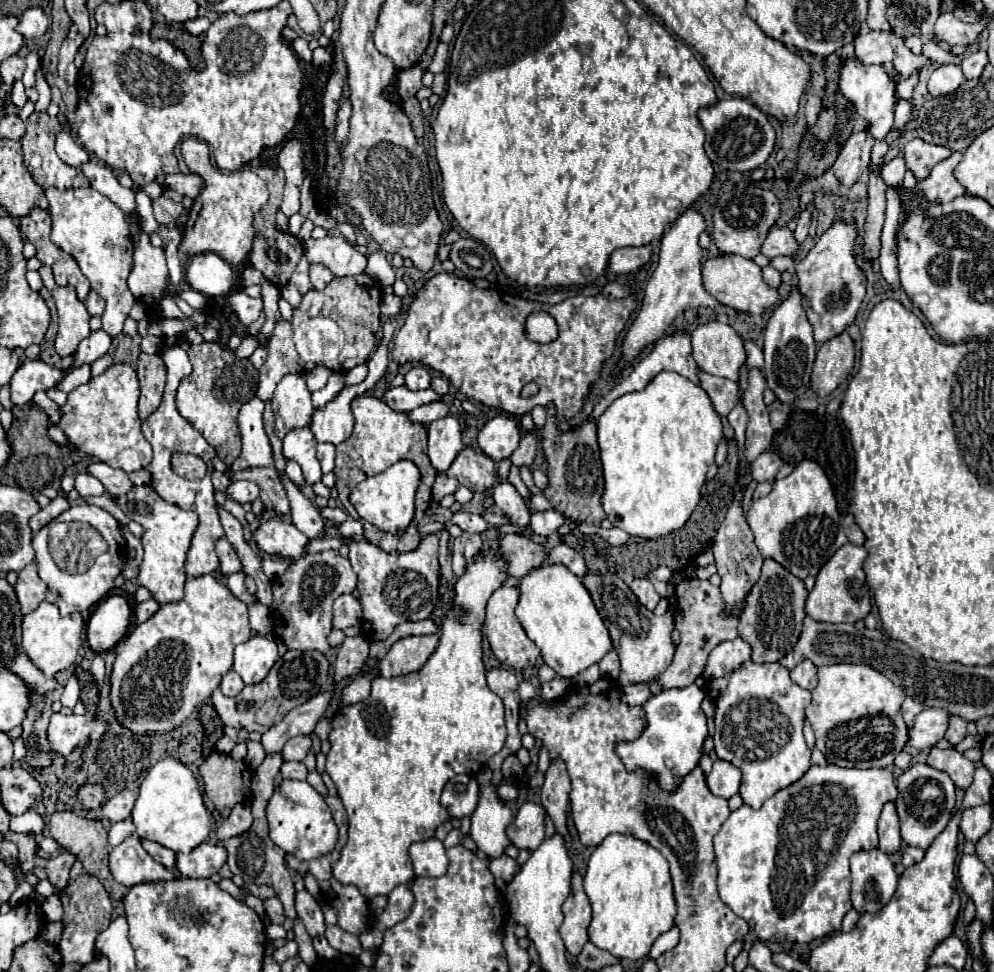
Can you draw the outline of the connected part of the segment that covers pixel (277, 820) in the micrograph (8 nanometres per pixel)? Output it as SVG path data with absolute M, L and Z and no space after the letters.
M281 780L281 784L275 788L273 796L267 802L267 822L271 840L281 850L299 860L311 860L329 854L339 838L337 824L333 822L325 798L305 780Z

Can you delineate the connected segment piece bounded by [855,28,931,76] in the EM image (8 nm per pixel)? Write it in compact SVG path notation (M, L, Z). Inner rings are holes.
M863 28L855 38L855 58L863 64L893 62L903 76L931 66L931 60L923 54L913 54L901 36L893 32L873 32L869 28Z

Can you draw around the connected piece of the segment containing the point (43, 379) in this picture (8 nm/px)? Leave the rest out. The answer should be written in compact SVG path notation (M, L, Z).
M25 360L13 374L9 388L11 388L11 402L13 404L27 404L35 392L47 390L57 386L61 380L61 370L45 364L43 360Z

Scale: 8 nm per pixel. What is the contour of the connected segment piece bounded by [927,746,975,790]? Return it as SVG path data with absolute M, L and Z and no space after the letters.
M937 746L931 748L927 764L943 770L951 776L951 780L955 782L957 788L967 788L973 782L973 772L975 772L975 764L971 760L967 760L961 752L957 752L955 748L951 750L941 750Z

